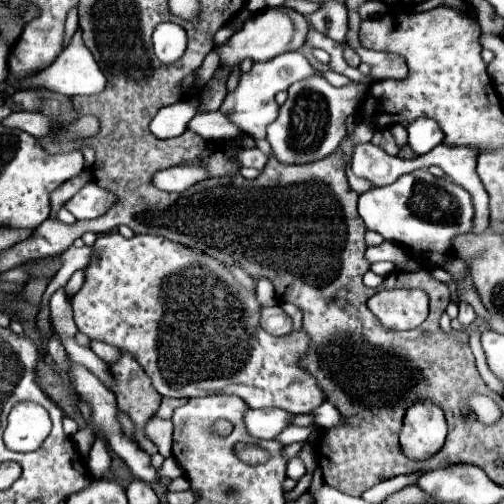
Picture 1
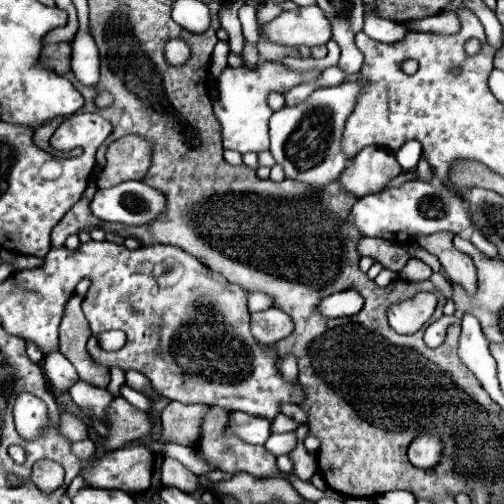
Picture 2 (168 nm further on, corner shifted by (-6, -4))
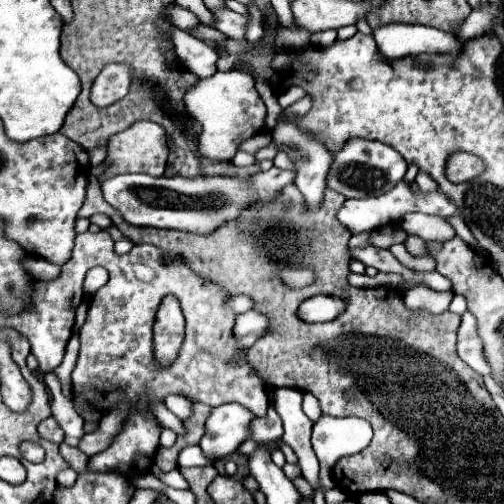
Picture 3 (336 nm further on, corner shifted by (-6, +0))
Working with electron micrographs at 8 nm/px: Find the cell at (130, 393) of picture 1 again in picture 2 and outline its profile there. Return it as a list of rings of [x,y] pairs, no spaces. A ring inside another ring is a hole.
[[[166,457],[162,463],[162,483],[164,485],[174,485],[178,489],[186,491],[196,491],[200,487],[200,477],[188,471],[182,463],[178,463],[172,457]]]

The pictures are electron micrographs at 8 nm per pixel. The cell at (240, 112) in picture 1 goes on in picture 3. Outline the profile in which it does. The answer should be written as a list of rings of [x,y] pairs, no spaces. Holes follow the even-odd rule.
[[[218,71],[208,79],[200,79],[184,97],[186,109],[202,125],[198,149],[204,157],[230,161],[242,141],[266,131],[266,105],[254,89],[254,79],[242,71]]]

